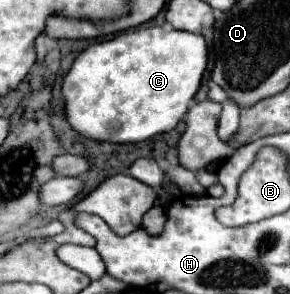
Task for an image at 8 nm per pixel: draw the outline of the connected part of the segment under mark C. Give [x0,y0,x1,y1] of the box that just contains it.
[63,26,207,140]

